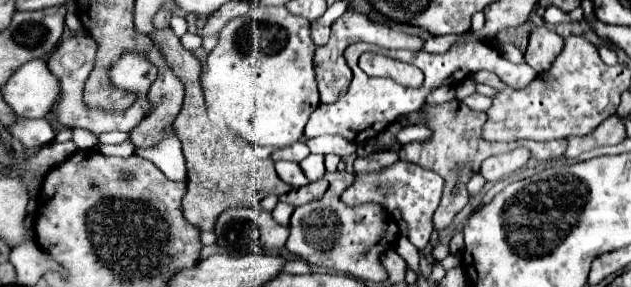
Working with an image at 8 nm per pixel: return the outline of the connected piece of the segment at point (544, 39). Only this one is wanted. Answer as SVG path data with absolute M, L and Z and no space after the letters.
M545 25L535 27L529 39L529 47L525 53L527 63L537 71L549 71L553 61L557 59L557 53L561 53L561 45L563 45L563 37L551 33Z

